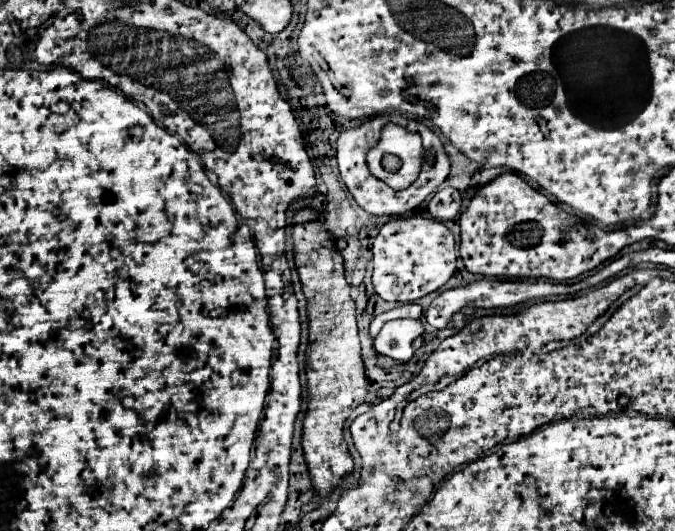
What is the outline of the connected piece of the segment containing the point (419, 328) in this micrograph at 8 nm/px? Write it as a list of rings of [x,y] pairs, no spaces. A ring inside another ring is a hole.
[[[383,319],[383,323],[385,323],[385,327],[375,325],[375,331],[373,331],[373,327],[369,327],[369,333],[373,337],[373,333],[377,335],[381,331],[375,339],[375,349],[379,353],[379,365],[383,369],[393,369],[393,367],[399,367],[399,363],[407,363],[413,357],[415,349],[413,349],[411,343],[413,343],[415,337],[425,333],[425,327],[423,327],[421,321]],[[383,355],[387,355],[387,357],[383,357]],[[389,357],[395,359],[395,361],[389,361]]]

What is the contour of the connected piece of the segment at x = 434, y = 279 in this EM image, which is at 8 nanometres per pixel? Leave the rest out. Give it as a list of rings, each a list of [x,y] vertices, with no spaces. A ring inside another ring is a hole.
[[[413,214],[410,217],[392,217],[379,231],[379,235],[373,241],[373,287],[377,295],[381,295],[385,301],[395,303],[411,303],[427,293],[433,293],[441,289],[449,277],[457,270],[456,242],[451,231],[437,219],[422,217]]]

